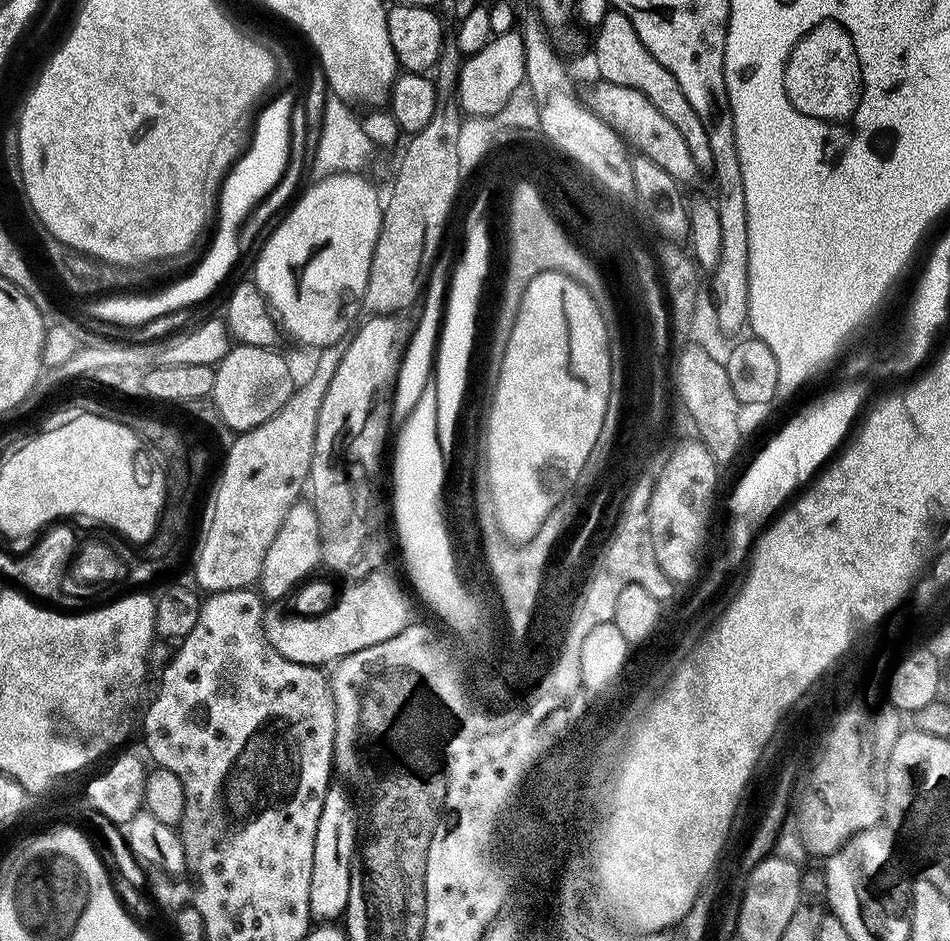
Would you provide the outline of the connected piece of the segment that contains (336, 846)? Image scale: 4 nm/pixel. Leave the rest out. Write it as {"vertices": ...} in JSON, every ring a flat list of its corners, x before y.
{"vertices":[[333,782,326,790,322,818,314,840,314,870,310,870,310,914,316,922,336,922,348,909,352,864,358,851,358,813,349,789]]}

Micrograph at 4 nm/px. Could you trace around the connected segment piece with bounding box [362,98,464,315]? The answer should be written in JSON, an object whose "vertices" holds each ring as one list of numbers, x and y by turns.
{"vertices":[[455,99,437,101,430,122,409,139,411,142,396,170,390,196,387,196,382,208,379,236,375,242,374,254,371,256,371,266,366,269,366,290,362,304,367,315,391,315,408,307,417,294,417,298,419,297,429,277,462,178,458,160,458,134,463,119,464,114]]}

